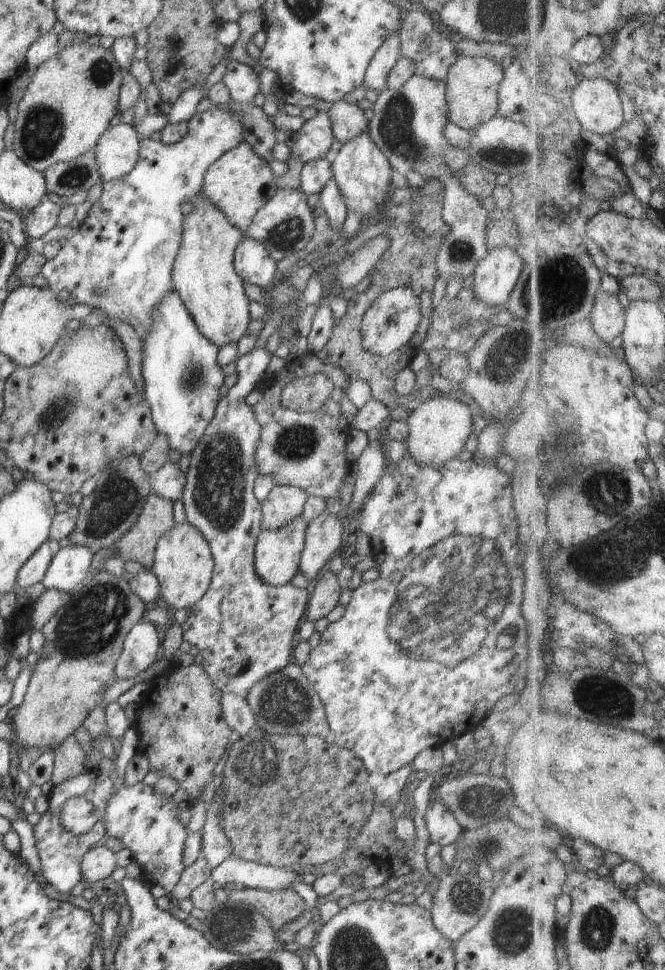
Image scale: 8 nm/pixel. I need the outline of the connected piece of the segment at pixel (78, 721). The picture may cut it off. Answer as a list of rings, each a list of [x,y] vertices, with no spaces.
[[[104,570],[96,576],[88,577],[88,580],[72,592],[70,602],[62,606],[42,627],[45,641],[38,652],[38,663],[34,666],[24,702],[10,715],[16,734],[15,742],[21,749],[41,745],[46,747],[46,751],[54,750],[83,725],[88,714],[102,702],[104,690],[116,680],[114,667],[128,632],[142,620],[144,612],[149,609],[149,606],[132,592],[129,582],[123,577],[115,577]]]

